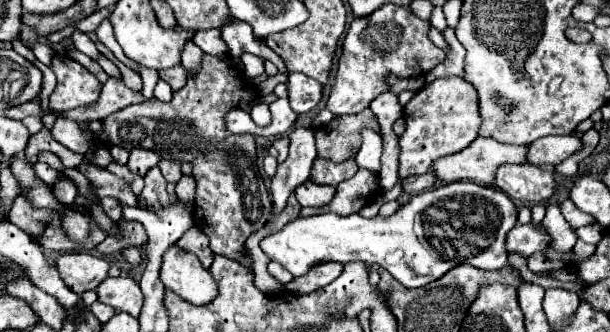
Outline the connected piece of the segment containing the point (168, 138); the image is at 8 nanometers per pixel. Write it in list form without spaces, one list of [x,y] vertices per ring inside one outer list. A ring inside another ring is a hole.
[[[203,55],[201,71],[197,77],[187,79],[187,85],[181,91],[173,93],[171,103],[155,99],[131,105],[123,111],[115,111],[115,115],[109,115],[101,123],[109,141],[117,147],[125,147],[129,151],[143,147],[159,153],[163,159],[193,163],[193,179],[197,183],[193,215],[195,225],[207,233],[211,249],[217,255],[233,259],[253,271],[251,259],[247,259],[245,253],[245,241],[269,221],[271,199],[255,161],[255,137],[231,135],[225,129],[223,115],[229,107],[249,111],[253,103],[265,101],[270,104],[277,98],[273,93],[261,97],[255,91],[255,85],[245,81],[231,61]]]

